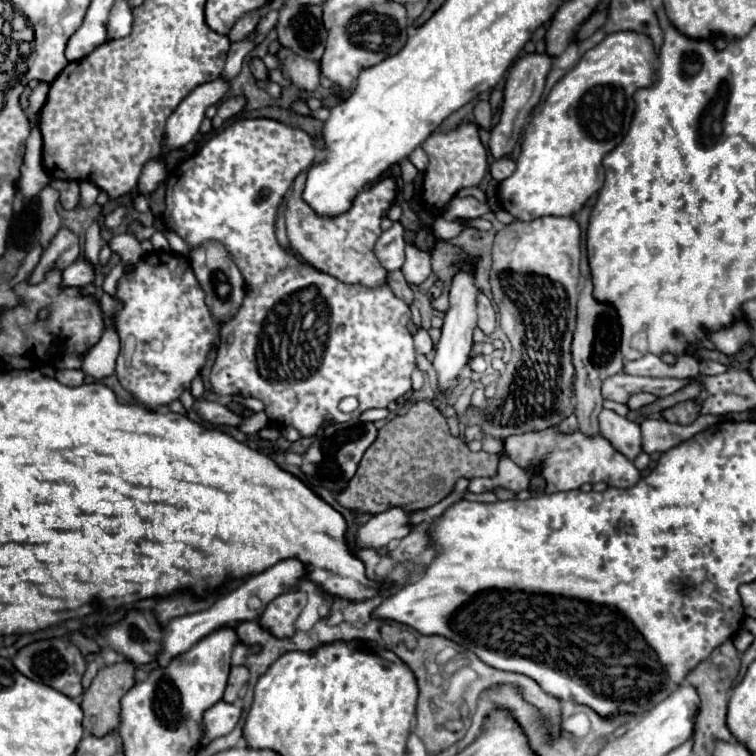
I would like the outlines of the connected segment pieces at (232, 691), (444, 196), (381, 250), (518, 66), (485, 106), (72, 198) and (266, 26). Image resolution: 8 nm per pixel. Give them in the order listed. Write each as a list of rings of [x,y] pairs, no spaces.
[[[244,665],[232,667],[230,677],[228,677],[228,685],[226,685],[226,691],[224,691],[224,697],[222,699],[226,703],[236,703],[238,701],[238,691],[246,685],[248,679],[250,679],[250,671]]]
[[[464,123],[450,131],[432,133],[422,143],[422,149],[430,159],[424,173],[424,203],[434,211],[440,211],[460,189],[476,187],[488,169],[486,147],[480,141],[480,127],[476,123]]]
[[[394,223],[388,231],[384,231],[376,245],[374,255],[386,271],[396,271],[404,265],[404,227],[402,223]]]
[[[528,53],[512,65],[506,87],[504,87],[504,105],[502,105],[500,121],[492,129],[492,137],[490,137],[490,151],[492,151],[494,159],[500,159],[504,155],[512,155],[512,149],[514,149],[520,133],[522,133],[522,127],[524,127],[526,119],[530,117],[530,111],[540,101],[544,81],[546,81],[546,73],[550,71],[552,61],[554,59],[548,53]]]
[[[478,101],[474,107],[474,121],[482,127],[488,129],[492,125],[492,115],[490,115],[490,103],[488,101]]]
[[[50,179],[50,185],[60,193],[60,203],[66,210],[76,208],[80,201],[80,187],[76,181]]]
[[[272,10],[270,11],[266,16],[260,19],[256,26],[256,45],[260,44],[262,41],[264,41],[266,35],[268,32],[275,27],[277,20],[279,16],[278,10]]]

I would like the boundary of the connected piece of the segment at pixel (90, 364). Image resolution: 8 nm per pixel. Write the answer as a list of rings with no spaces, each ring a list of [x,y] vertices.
[[[112,323],[104,331],[102,339],[84,357],[82,371],[94,379],[106,379],[106,377],[114,375],[118,353],[120,353],[120,341],[118,341],[118,333]]]

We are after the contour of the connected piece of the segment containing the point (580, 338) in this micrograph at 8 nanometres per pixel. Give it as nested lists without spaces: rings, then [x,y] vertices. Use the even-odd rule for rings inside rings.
[[[588,273],[588,277],[584,279],[582,285],[582,293],[578,299],[578,321],[576,321],[576,333],[574,333],[574,341],[572,341],[572,357],[574,357],[574,367],[576,367],[576,383],[574,383],[574,391],[576,391],[576,417],[578,417],[578,431],[582,431],[588,437],[598,435],[598,413],[602,411],[602,395],[600,395],[600,385],[606,377],[616,375],[622,371],[622,353],[620,353],[620,337],[622,337],[622,327],[618,321],[618,313],[610,303],[602,303],[598,299],[594,299],[592,295],[592,277]]]

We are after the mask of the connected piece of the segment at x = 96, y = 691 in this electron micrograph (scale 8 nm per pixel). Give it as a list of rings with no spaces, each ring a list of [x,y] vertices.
[[[130,661],[102,667],[102,673],[94,677],[90,689],[82,695],[82,711],[86,719],[96,717],[96,725],[86,725],[96,737],[104,737],[118,729],[120,723],[120,699],[134,687],[134,665]]]

